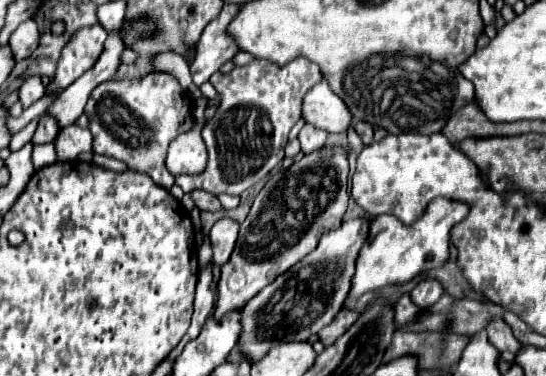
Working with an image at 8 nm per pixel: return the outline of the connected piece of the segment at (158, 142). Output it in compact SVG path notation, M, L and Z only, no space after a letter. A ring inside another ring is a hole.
M153 71L143 77L105 81L93 89L93 93L85 105L85 115L89 117L89 131L93 133L93 151L99 155L115 157L115 159L123 161L127 165L127 169L147 173L157 185L171 189L175 183L175 177L169 175L169 171L165 171L165 151L177 135L189 131L193 127L193 123L195 123L193 109L195 109L195 101L183 91L179 81L171 73Z

